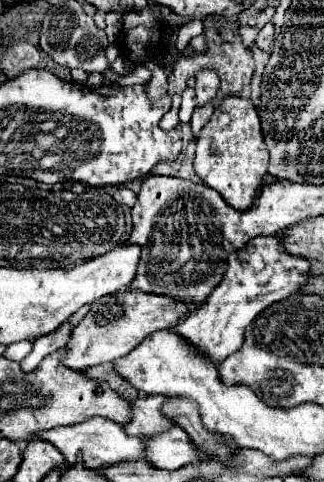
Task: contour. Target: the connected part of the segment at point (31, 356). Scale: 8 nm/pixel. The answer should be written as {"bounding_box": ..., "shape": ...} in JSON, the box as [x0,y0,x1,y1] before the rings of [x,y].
{"bounding_box":[20,323,72,373],"shape":[[[64,323],[60,329],[56,329],[54,333],[48,333],[48,335],[44,335],[44,337],[38,337],[34,343],[32,343],[32,351],[20,361],[20,369],[26,373],[26,371],[34,371],[34,367],[38,367],[38,363],[46,357],[46,355],[50,355],[50,353],[54,353],[54,351],[58,351],[60,347],[64,347],[66,345],[66,339],[68,339],[68,335],[70,335],[70,327],[72,325],[68,325],[68,323]]]}

